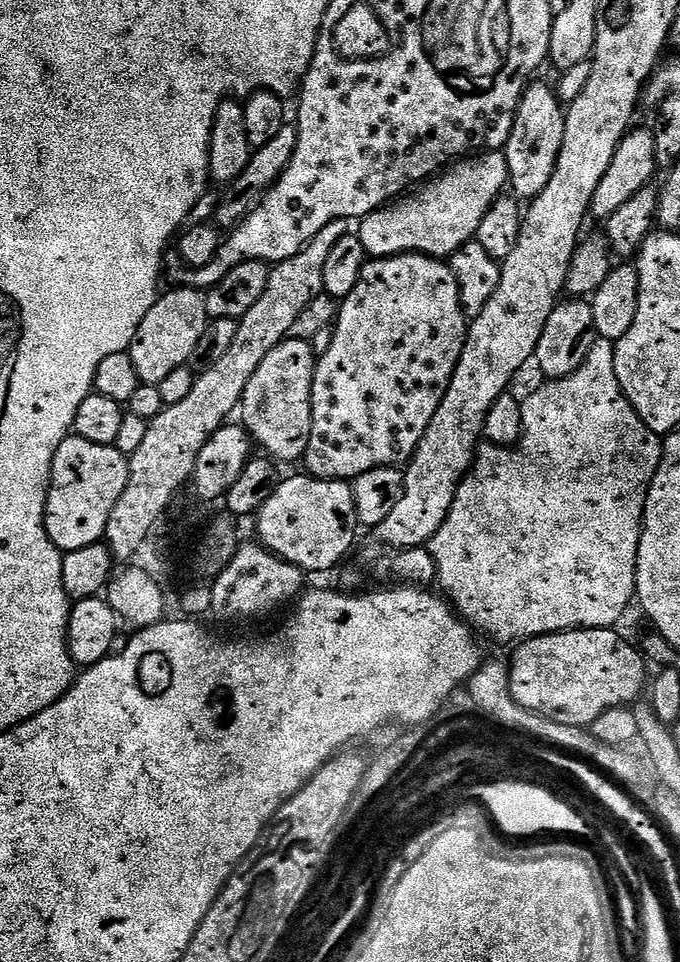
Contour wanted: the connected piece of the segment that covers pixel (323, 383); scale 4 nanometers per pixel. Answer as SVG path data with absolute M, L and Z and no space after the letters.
M420 252L369 259L358 286L339 305L330 348L316 362L310 446L302 461L303 467L308 467L307 475L351 482L366 470L407 465L426 434L426 426L430 426L430 418L442 406L469 323L451 263Z

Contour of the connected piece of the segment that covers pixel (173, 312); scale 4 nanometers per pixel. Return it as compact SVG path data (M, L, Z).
M179 286L171 290L173 292L165 291L157 299L150 314L142 318L142 326L138 326L138 334L132 340L130 355L141 384L158 386L162 378L167 378L173 370L185 367L191 361L198 341L210 323L203 291Z

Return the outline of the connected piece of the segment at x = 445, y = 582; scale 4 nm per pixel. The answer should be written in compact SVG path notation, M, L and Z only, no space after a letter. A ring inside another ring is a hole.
M597 339L595 346L590 350L590 354L586 358L586 362L578 371L561 380L548 380L547 382L544 382L544 385L542 385L537 392L530 393L526 398L523 397L522 422L524 423L524 434L520 438L520 443L515 446L485 443L483 447L477 451L476 459L472 461L472 468L468 471L468 475L465 476L464 481L458 486L458 494L450 506L450 514L446 514L446 522L442 522L438 534L434 534L434 538L428 541L426 545L428 553L432 555L434 562L436 563L436 579L439 587L444 587L444 589L442 589L443 595L447 597L457 613L459 613L459 615L463 617L463 619L467 621L477 633L483 634L483 632L485 632L486 635L493 636L493 638L500 644L509 644L509 646L512 646L517 642L532 640L536 636L545 636L546 634L554 634L555 632L568 632L570 629L600 629L613 627L618 618L620 618L622 612L624 612L624 609L626 609L631 598L636 595L636 585L630 581L633 581L636 576L638 546L640 545L641 530L644 523L646 498L648 497L654 474L660 465L660 459L664 453L664 445L661 437L657 436L654 430L650 430L650 426L646 426L646 422L642 422L642 418L636 413L634 406L630 406L630 402L626 398L626 394L618 382L618 374L614 374L615 353L616 345L613 341ZM626 580L630 582L628 583L628 586L623 584Z

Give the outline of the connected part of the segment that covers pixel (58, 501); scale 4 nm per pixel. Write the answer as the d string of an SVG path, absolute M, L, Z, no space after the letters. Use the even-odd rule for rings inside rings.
M68 435L54 454L44 511L44 525L54 546L65 553L101 543L110 514L114 506L118 506L118 498L122 498L127 481L128 457L113 445L86 442L81 436Z

